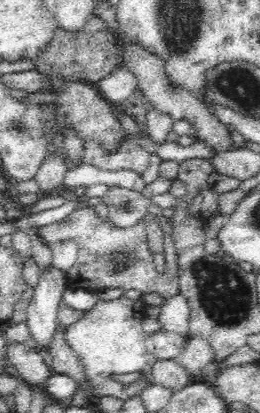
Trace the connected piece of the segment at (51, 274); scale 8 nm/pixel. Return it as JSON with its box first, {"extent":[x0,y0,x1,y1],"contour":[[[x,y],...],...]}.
{"extent":[28,266,68,350],"contour":[[[48,266],[40,272],[38,286],[34,288],[34,296],[28,306],[28,328],[34,338],[32,348],[48,350],[52,344],[52,336],[56,330],[56,312],[60,298],[68,290],[68,276],[64,270],[56,266]]]}

